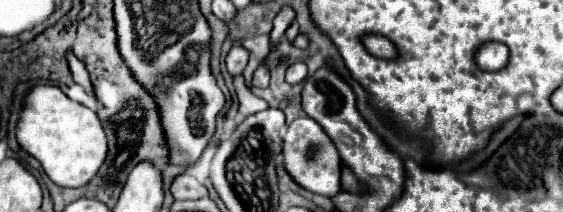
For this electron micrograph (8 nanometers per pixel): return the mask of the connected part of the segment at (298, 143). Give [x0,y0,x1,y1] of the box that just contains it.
[283,118,341,196]

